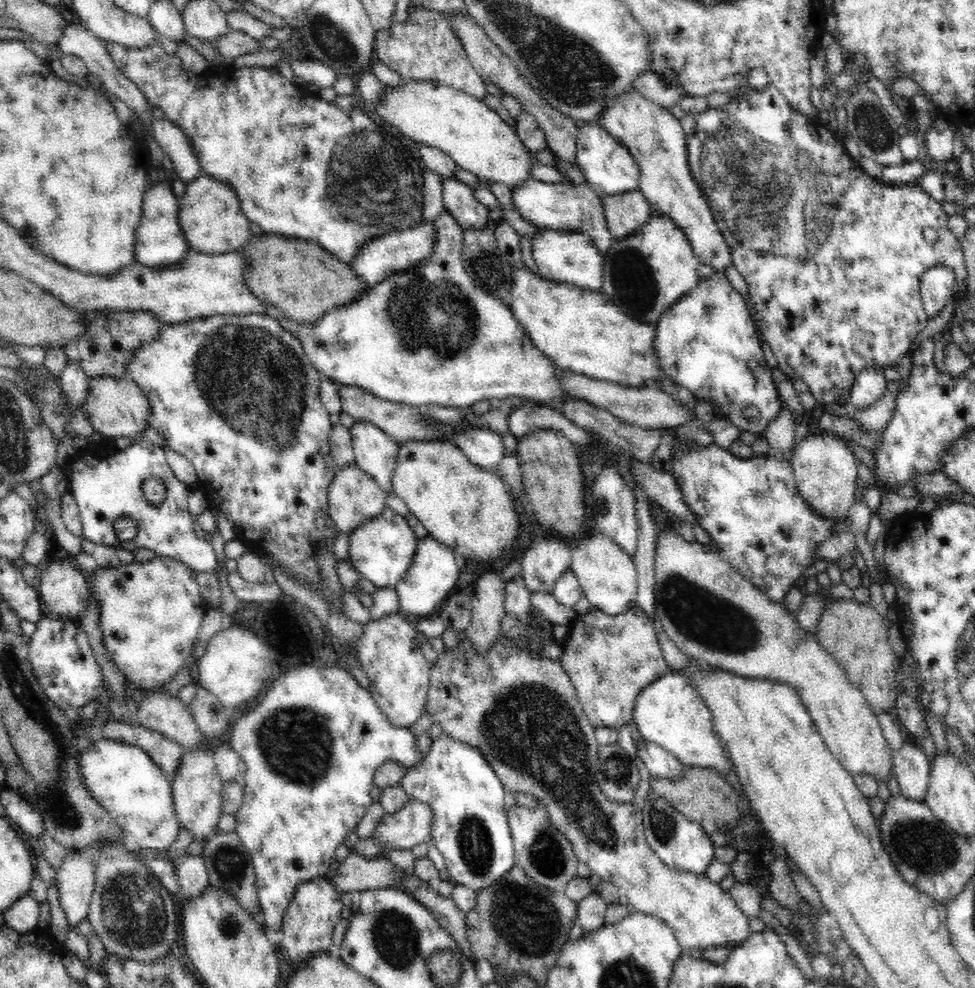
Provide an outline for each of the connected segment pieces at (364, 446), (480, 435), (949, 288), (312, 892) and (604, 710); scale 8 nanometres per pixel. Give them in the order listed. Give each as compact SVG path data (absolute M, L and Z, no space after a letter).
M354 421L350 428L354 448L354 463L378 483L387 495L394 492L392 477L398 464L399 445L374 424Z
M472 428L455 436L452 444L476 466L483 470L494 471L504 458L503 438L490 429Z
M934 265L924 272L919 284L919 291L929 320L940 316L942 308L950 302L950 297L957 294L954 291L955 281L952 269L944 265Z
M318 877L298 886L283 917L281 929L284 938L279 947L284 957L293 962L294 968L310 960L312 956L326 956L329 953L330 947L333 946L334 928L341 919L344 906L340 895L328 877Z
M638 606L614 616L596 607L583 615L576 614L561 647L562 656L558 661L573 682L583 712L594 728L608 726L618 731L630 723L640 691L669 669L655 623Z

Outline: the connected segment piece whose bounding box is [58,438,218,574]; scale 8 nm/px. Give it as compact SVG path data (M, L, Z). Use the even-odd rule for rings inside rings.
M141 438L124 450L112 447L96 451L90 447L77 453L58 469L62 475L68 476L68 492L76 500L82 537L86 540L112 548L123 547L130 552L134 548L147 548L158 556L180 560L197 574L215 571L218 563L212 543L198 538L194 531L187 502L192 489L174 476L162 447ZM148 477L160 477L166 487L166 500L160 506L153 506L145 500L142 482ZM121 516L134 519L138 525L138 534L124 543L118 540L114 532L114 521Z

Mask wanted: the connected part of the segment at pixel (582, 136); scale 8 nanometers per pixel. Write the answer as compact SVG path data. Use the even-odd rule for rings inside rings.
M596 122L586 123L579 128L576 164L596 193L622 195L638 189L640 167L630 151Z

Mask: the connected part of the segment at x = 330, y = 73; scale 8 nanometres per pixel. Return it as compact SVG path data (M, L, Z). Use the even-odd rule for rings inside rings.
M289 57L289 63L295 76L309 83L309 90L332 88L338 79L337 72L320 61L296 60Z

